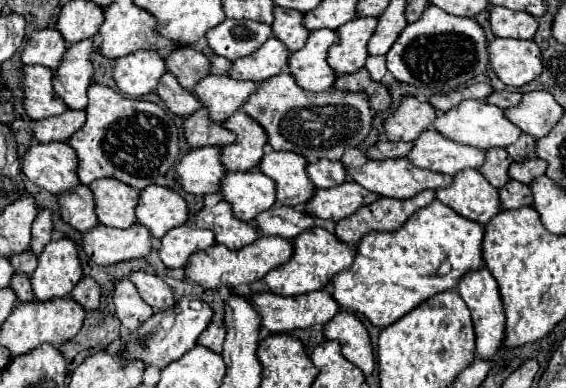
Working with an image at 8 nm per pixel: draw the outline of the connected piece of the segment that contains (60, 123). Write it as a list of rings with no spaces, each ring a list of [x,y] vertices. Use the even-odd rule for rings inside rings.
[[[67,109],[65,113],[57,115],[57,117],[35,121],[33,135],[41,143],[67,141],[79,127],[83,127],[83,121],[85,121],[85,111]]]

